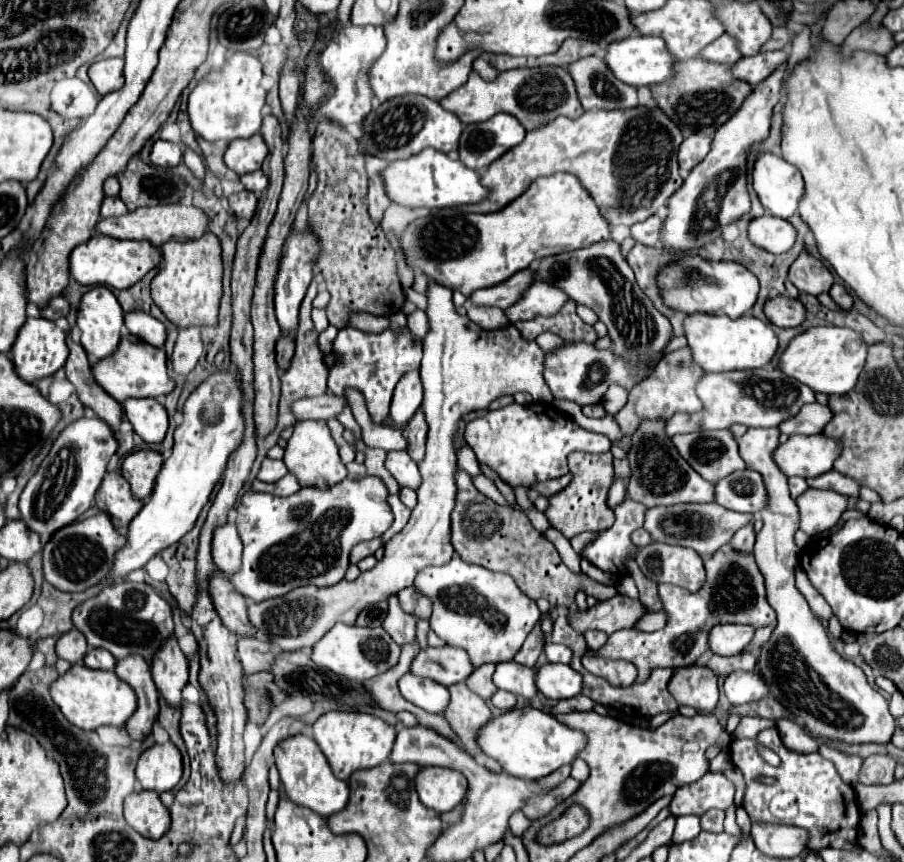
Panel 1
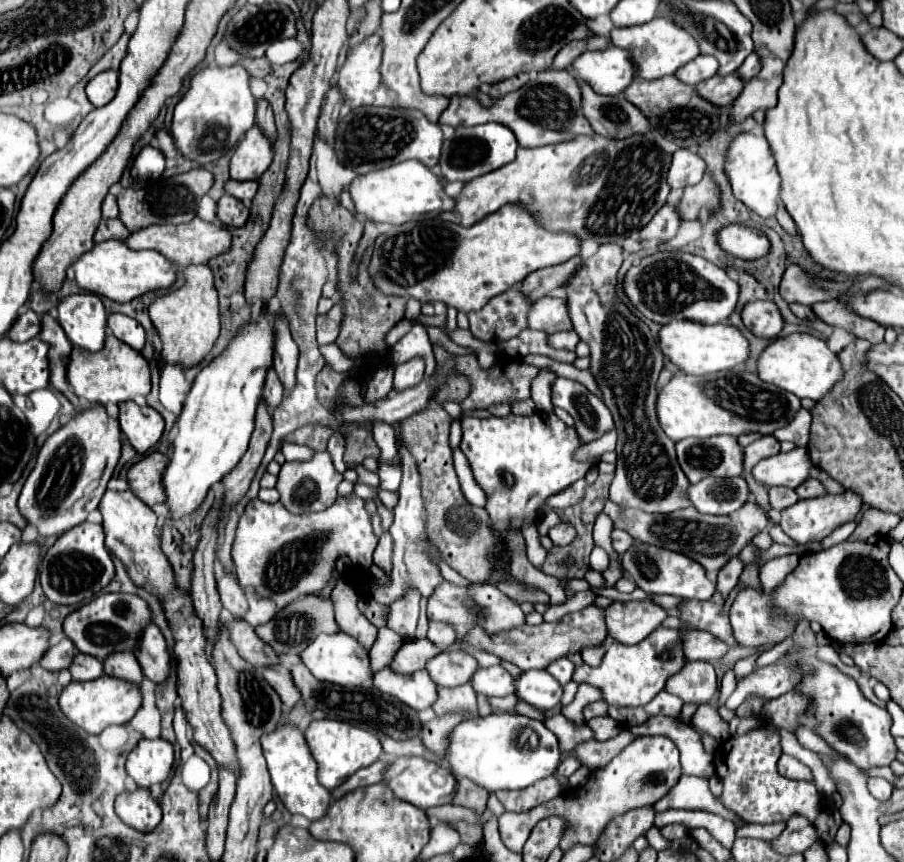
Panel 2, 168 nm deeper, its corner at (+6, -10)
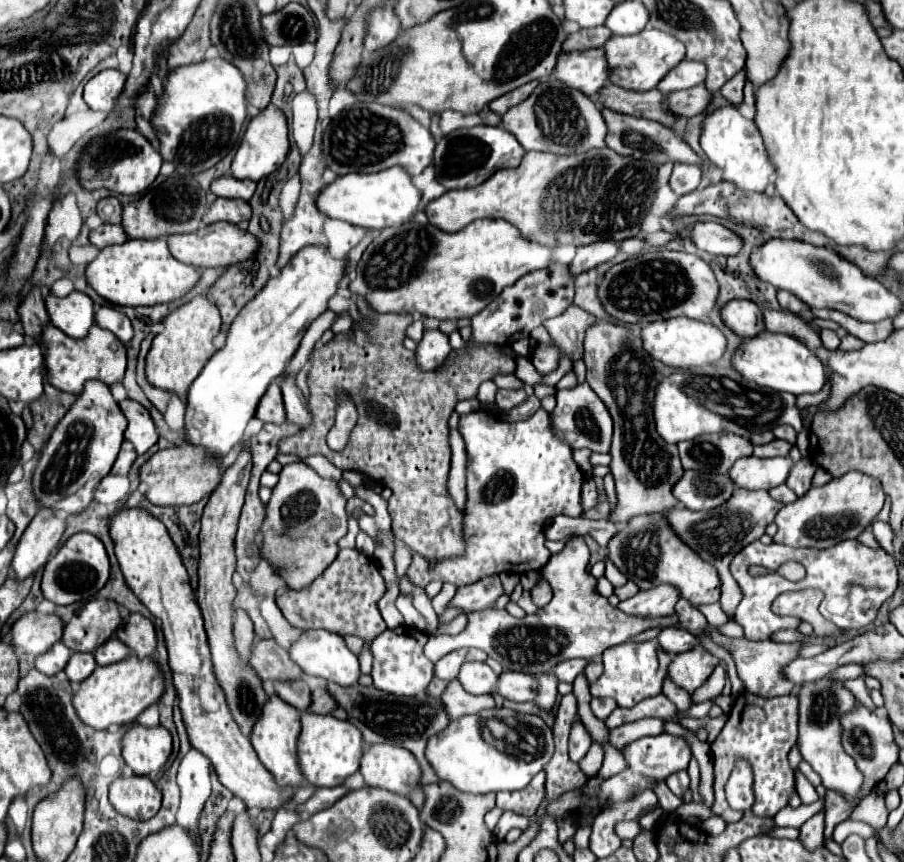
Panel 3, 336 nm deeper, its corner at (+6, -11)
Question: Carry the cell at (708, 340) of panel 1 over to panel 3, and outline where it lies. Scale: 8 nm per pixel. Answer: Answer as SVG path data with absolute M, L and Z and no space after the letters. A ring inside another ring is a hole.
M667 318L659 322L651 322L641 330L643 348L649 352L651 358L661 360L665 366L671 368L697 368L705 364L713 364L725 352L727 340L719 328L711 322L691 320L691 318Z

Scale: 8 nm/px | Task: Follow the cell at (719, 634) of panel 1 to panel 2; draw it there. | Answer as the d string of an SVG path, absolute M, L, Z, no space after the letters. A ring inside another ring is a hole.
M689 631L683 637L683 651L685 657L689 661L719 661L727 651L729 645L725 645L725 641L721 641L719 637L707 633L707 631Z

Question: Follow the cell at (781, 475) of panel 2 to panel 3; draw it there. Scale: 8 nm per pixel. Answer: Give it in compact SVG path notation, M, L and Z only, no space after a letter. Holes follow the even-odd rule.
M739 458L729 470L733 484L747 490L771 490L783 484L793 466L791 458Z

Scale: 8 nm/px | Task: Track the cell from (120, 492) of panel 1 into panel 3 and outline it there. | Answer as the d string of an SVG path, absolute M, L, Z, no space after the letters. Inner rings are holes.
M123 508L111 518L111 538L115 542L115 556L119 560L127 586L149 608L149 612L161 620L165 644L169 650L169 666L173 670L173 682L181 700L181 712L191 746L211 760L219 782L227 786L235 796L239 796L247 808L281 808L293 798L295 790L291 786L279 786L275 782L273 774L261 764L249 738L241 734L227 708L225 694L213 674L213 662L209 662L209 646L201 610L189 584L187 570L165 526L161 524L161 520L149 516L149 512L141 508Z

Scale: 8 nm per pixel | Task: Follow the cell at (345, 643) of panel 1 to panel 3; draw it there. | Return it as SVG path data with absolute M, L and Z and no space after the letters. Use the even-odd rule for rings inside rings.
M305 630L289 648L289 656L301 670L309 676L323 678L325 682L335 682L339 686L353 686L357 684L361 672L359 672L359 660L357 656L347 648L345 640L339 634L327 632L327 630Z

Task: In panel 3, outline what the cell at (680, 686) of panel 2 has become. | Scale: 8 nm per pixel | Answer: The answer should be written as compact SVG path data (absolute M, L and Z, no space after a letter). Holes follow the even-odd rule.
M697 644L693 650L677 654L673 658L673 662L669 664L669 678L677 686L693 694L711 676L717 662L719 660L711 652L707 652L701 644Z

